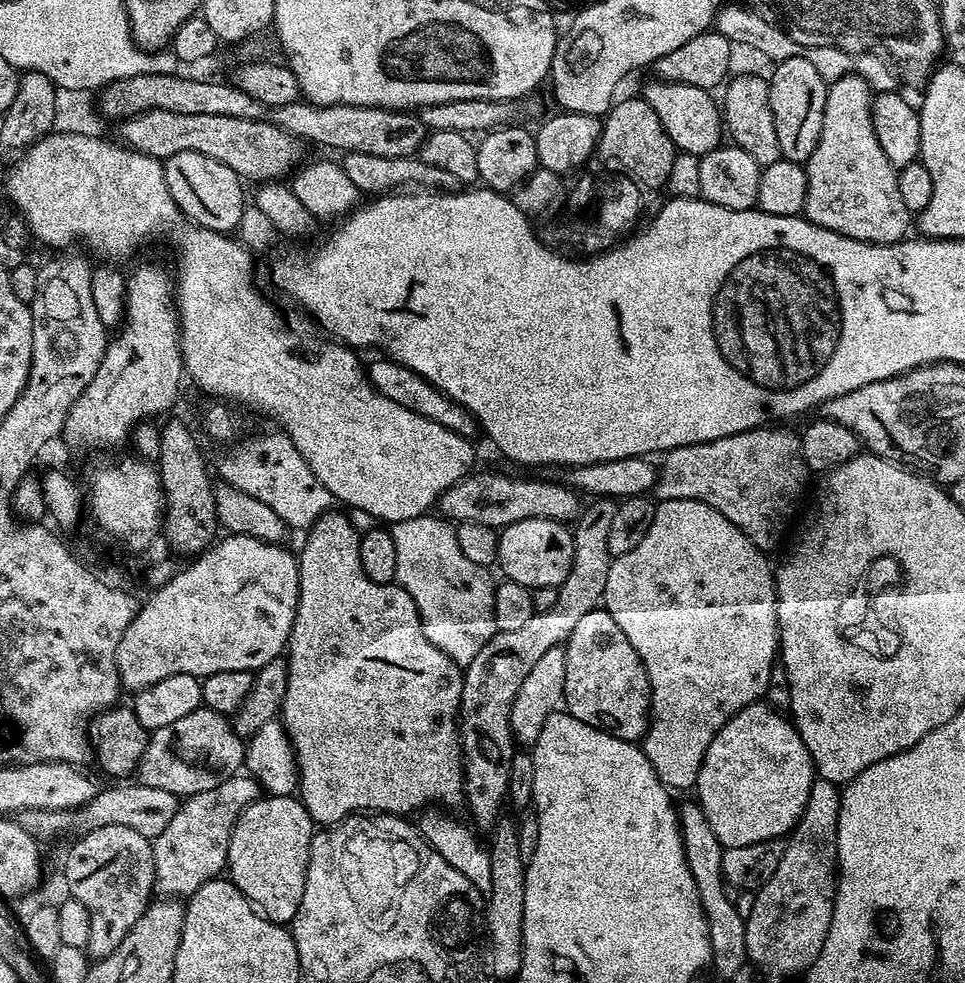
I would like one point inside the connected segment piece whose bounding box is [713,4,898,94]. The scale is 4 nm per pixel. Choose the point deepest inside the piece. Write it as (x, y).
(740, 25)

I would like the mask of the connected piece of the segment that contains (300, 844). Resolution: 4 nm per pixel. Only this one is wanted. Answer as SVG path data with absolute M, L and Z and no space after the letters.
M265 795L246 805L228 839L227 875L270 922L291 925L306 886L314 825L295 795Z

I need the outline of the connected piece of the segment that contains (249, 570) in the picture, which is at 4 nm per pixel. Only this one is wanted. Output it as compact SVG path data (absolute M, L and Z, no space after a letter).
M225 535L217 539L215 543L204 549L195 557L193 564L188 564L184 569L173 571L172 577L155 589L148 601L141 603L136 610L136 616L126 626L122 638L116 647L116 669L120 675L121 685L125 689L139 690L149 688L154 682L162 682L162 678L170 678L174 674L190 674L197 678L203 678L210 674L218 674L222 670L246 670L255 673L256 669L266 666L266 662L281 659L282 653L288 646L288 635L294 626L296 607L298 606L298 594L300 593L300 565L295 551L284 548L283 543L271 544L265 540L259 540L253 536Z

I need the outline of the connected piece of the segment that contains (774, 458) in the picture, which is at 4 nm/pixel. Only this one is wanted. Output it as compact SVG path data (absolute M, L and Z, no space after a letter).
M776 426L754 428L710 443L694 443L676 447L665 453L664 466L656 475L652 494L657 501L700 501L713 506L724 518L729 518L745 533L760 551L770 552L785 532L804 492L810 469L802 458L799 437Z

